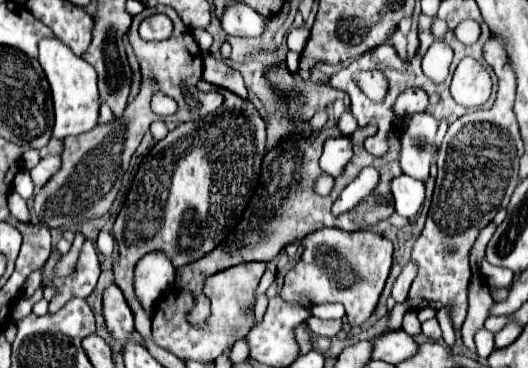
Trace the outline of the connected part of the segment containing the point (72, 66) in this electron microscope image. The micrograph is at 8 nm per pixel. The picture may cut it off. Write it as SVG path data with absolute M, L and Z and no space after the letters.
M44 38L38 44L38 60L48 78L54 102L54 126L52 136L64 140L66 136L84 134L98 124L98 108L100 108L100 94L96 86L96 70L76 56L60 38Z

